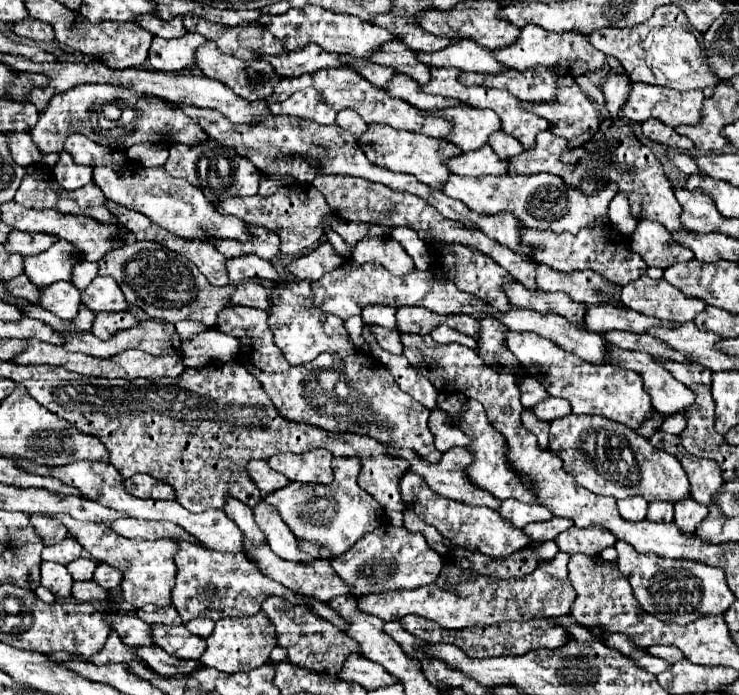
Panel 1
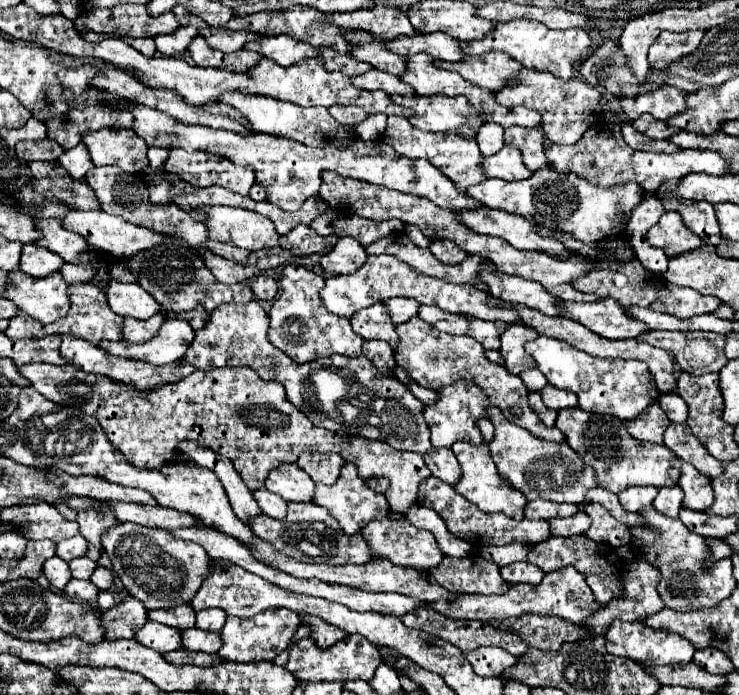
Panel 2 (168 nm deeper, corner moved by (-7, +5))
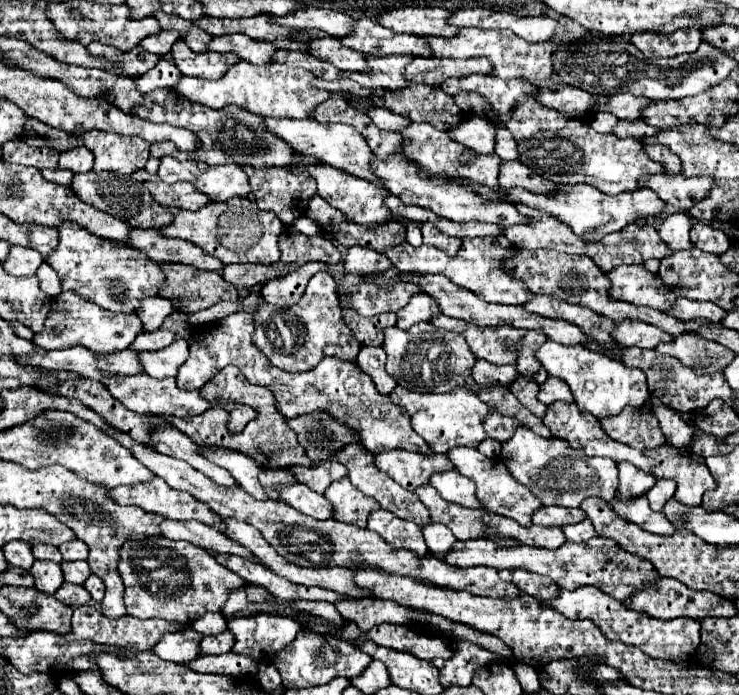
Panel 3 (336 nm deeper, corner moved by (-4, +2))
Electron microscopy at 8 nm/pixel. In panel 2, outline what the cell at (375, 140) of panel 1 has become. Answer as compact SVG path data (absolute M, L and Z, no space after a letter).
M390 116L388 118L388 126L384 132L384 142L390 144L398 154L406 156L406 158L426 158L434 168L438 168L444 176L448 176L456 188L460 188L462 192L472 186L472 184L480 184L482 180L486 180L488 176L484 176L484 172L480 172L480 160L484 160L484 156L478 150L476 140L468 140L464 136L456 136L456 134L444 134L444 132L424 132L414 128L404 116Z

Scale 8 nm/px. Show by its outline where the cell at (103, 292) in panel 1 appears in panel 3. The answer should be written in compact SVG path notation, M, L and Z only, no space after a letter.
M143 297L141 307L135 313L141 319L145 331L157 331L157 327L161 327L163 319L173 313L173 303L169 303L167 299L161 299L161 297Z

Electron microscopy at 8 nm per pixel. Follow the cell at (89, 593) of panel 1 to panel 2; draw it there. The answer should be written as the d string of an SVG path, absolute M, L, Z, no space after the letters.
M72 578L64 588L64 594L68 598L80 602L94 602L98 598L98 592L100 590L90 580L76 580L76 578Z

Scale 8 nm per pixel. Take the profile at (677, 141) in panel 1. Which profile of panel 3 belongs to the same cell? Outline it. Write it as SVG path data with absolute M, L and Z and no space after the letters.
M619 121L619 125L615 127L613 131L617 137L625 139L625 137L633 137L633 139L643 139L643 137L651 137L651 135L657 135L657 127L651 127L647 125L645 121Z

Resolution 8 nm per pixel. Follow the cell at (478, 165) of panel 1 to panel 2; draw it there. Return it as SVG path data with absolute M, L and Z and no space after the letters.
M504 146L494 156L484 158L484 170L490 178L500 178L508 182L526 180L528 176L532 176L532 172L528 172L528 168L520 158L520 152L510 146Z

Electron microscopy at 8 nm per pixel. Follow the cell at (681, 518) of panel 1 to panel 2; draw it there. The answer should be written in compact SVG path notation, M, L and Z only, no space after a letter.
M680 458L672 460L672 464L676 464L676 468L680 468L680 480L678 486L684 490L684 500L682 506L692 508L692 510L706 510L708 506L712 506L714 502L714 492L710 486L710 478L704 476L702 472L698 472L692 464L682 462Z

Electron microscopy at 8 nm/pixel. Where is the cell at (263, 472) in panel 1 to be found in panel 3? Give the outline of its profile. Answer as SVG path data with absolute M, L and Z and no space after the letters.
M297 481L289 483L287 487L279 487L277 491L279 491L281 501L289 503L291 507L295 507L297 511L301 511L309 517L315 517L315 519L329 519L331 517L329 501L323 495L311 491L309 487L301 485Z

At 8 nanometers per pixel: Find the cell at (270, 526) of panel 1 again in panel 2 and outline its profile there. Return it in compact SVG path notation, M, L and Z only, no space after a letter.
M258 488L256 492L252 492L252 496L258 500L258 506L262 508L264 514L276 518L276 520L284 520L286 516L286 502L276 496L274 492L268 492L266 488Z

